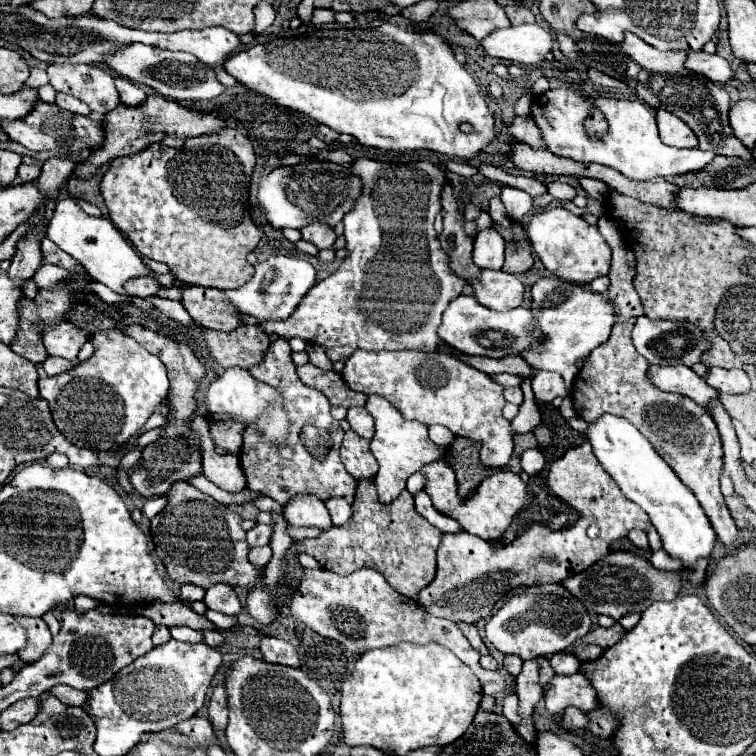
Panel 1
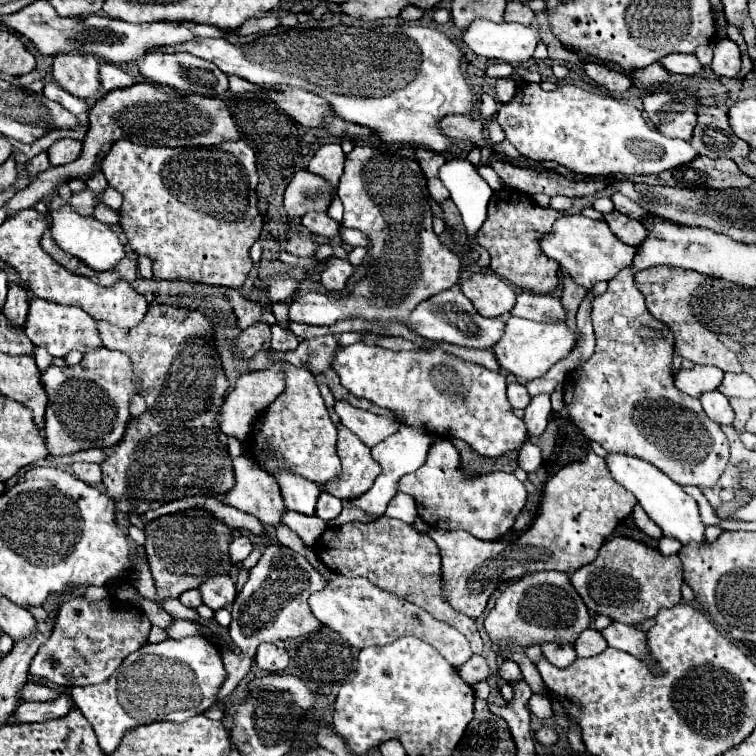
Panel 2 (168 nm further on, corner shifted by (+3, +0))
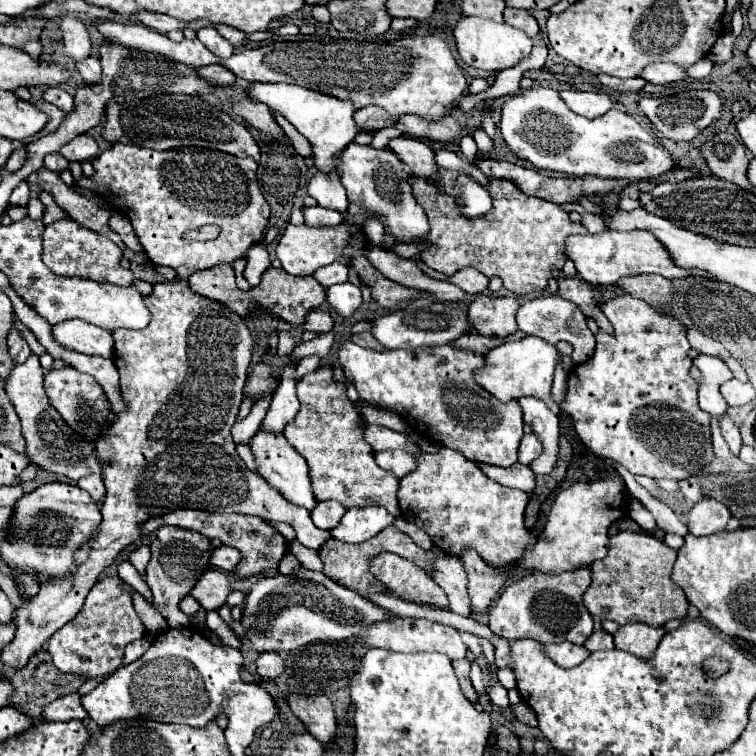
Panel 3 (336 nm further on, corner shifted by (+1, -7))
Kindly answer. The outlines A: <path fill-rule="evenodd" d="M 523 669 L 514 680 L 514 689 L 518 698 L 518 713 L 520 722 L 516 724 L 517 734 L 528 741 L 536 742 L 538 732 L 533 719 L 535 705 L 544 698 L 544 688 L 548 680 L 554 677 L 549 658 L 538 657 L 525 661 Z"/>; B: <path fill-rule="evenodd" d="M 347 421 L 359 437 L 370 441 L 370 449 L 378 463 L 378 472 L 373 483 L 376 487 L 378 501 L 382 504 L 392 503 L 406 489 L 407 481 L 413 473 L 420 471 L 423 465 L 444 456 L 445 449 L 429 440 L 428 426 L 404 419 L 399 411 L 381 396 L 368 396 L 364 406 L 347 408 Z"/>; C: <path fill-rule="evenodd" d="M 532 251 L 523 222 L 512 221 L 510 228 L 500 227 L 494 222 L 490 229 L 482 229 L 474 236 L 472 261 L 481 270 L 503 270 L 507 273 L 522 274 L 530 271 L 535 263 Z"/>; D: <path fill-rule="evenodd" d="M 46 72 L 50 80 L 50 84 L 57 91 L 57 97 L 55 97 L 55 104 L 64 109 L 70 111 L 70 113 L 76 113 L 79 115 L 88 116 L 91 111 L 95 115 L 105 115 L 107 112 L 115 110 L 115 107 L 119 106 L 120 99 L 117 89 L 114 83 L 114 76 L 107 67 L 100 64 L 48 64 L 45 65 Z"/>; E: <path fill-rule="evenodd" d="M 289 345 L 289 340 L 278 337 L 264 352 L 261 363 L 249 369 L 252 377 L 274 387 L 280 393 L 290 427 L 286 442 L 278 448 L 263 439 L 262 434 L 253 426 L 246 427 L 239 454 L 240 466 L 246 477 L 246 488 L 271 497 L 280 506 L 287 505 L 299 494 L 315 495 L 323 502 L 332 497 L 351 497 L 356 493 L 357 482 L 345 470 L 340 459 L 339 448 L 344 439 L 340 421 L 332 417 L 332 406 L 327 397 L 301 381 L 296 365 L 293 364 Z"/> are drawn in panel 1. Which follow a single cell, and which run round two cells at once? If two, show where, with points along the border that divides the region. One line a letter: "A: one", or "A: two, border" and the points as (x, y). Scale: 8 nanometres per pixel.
A: two, border (536, 659), (539, 680), (544, 687)
B: two, border (363, 406), (372, 417), (374, 424), (374, 434), (370, 442)
C: two, border (491, 228), (494, 228), (505, 242), (502, 269)
D: two, border (57, 92), (62, 91), (72, 94), (82, 100), (91, 110)
E: one

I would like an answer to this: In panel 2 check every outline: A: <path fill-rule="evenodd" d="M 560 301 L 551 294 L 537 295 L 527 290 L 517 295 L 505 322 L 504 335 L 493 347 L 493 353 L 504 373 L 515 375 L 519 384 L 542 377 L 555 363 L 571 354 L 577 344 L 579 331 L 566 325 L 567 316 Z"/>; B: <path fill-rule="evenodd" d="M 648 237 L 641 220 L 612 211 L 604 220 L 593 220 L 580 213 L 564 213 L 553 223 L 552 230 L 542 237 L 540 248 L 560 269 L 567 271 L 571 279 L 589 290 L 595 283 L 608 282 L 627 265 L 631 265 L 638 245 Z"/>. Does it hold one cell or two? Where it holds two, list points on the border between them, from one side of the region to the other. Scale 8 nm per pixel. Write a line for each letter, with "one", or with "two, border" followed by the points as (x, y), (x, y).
A: two, border (510, 315), (536, 321), (544, 319), (564, 320)
B: two, border (604, 219), (609, 228), (623, 242), (636, 248)

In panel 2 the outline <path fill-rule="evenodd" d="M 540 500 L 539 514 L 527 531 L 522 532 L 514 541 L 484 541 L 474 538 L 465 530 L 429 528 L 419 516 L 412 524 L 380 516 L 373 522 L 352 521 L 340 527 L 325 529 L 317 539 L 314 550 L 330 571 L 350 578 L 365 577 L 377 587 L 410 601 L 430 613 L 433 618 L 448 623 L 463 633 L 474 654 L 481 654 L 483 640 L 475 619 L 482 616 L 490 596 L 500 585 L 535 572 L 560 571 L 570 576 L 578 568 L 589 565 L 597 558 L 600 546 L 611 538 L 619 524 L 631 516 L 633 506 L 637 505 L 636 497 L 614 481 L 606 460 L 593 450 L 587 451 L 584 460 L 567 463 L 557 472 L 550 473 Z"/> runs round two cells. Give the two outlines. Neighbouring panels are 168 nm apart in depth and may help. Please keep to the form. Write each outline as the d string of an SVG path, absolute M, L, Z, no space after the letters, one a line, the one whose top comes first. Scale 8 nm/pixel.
M593 450L587 451L584 460L567 463L557 472L550 473L540 500L539 514L528 526L527 531L522 532L514 541L503 539L484 541L474 538L465 530L429 528L427 535L433 539L440 550L442 593L445 601L455 611L467 615L473 620L478 619L484 613L486 603L493 595L492 593L506 581L514 582L528 573L544 571L560 571L570 576L578 568L589 565L597 558L600 546L604 544L605 540L611 538L619 524L631 516L633 506L637 505L636 497L614 481L606 466L606 460Z
M380 516L373 522L352 521L325 529L314 546L320 561L346 577L365 577L377 587L417 605L438 621L448 623L466 636L474 654L481 654L483 643L475 620L463 615L445 601L441 589L441 555L438 546L427 535L429 525L419 516L412 524Z

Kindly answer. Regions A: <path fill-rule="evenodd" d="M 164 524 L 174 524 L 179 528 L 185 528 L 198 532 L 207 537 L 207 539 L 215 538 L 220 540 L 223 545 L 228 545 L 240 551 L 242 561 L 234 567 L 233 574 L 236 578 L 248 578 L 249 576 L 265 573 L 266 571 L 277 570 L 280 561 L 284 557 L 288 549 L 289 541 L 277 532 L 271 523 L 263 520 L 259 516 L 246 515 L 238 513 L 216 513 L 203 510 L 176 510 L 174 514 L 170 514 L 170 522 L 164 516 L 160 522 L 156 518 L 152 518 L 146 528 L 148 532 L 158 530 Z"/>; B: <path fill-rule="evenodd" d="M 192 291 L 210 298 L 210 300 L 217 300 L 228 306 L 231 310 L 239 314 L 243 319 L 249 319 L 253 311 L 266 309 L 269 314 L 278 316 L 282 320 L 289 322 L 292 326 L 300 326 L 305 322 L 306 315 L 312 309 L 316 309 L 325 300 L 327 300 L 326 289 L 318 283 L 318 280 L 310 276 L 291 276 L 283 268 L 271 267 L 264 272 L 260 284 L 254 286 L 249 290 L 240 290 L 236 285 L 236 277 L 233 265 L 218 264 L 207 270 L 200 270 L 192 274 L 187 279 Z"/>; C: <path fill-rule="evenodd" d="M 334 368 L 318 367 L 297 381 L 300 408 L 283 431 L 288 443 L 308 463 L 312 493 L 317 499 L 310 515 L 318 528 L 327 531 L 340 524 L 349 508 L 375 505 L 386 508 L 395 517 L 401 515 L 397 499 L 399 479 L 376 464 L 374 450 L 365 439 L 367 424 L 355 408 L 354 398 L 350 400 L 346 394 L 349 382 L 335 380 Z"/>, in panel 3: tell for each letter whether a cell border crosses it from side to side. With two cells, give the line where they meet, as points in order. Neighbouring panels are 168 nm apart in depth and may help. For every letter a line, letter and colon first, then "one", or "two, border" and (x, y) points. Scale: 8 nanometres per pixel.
A: one
B: one
C: two, border (317, 502), (325, 499), (335, 499), (346, 509)

